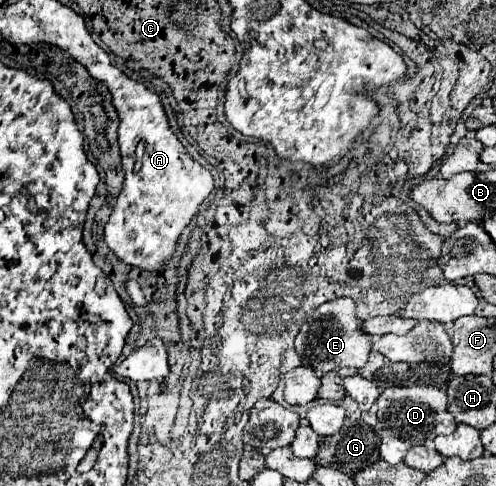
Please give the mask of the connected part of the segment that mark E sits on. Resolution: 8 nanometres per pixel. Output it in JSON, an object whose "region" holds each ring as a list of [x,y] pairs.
{"region":[[[335,298],[313,310],[295,338],[295,350],[301,356],[303,364],[307,366],[309,358],[311,368],[319,374],[325,374],[341,366],[363,368],[371,352],[371,342],[369,336],[363,334],[363,330],[359,330],[359,320],[355,316],[355,302],[351,298]]]}

